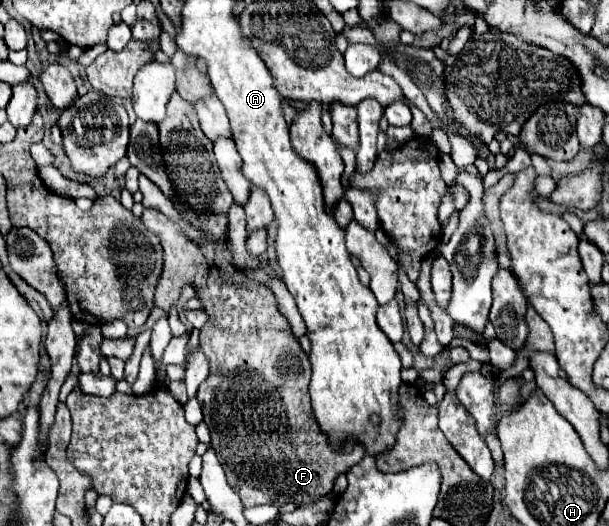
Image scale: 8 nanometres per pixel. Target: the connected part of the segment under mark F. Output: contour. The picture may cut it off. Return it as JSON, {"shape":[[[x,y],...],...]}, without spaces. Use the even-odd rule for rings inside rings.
{"shape":[[[141,119],[135,121],[135,125],[131,127],[127,157],[133,167],[141,169],[141,173],[149,177],[155,185],[159,185],[163,195],[173,201],[173,207],[179,213],[181,221],[209,235],[203,243],[197,243],[189,239],[187,235],[183,235],[179,225],[167,219],[159,211],[147,211],[141,217],[145,227],[159,235],[161,247],[165,251],[165,267],[163,267],[159,285],[155,289],[155,305],[169,313],[173,306],[179,306],[181,289],[185,285],[191,285],[195,289],[195,295],[199,297],[199,301],[209,311],[215,323],[215,325],[203,327],[201,331],[201,351],[211,363],[211,373],[199,385],[197,399],[203,407],[205,423],[211,431],[211,447],[215,449],[219,463],[225,469],[229,485],[233,487],[233,491],[237,491],[245,507],[267,505],[267,503],[313,503],[329,495],[333,491],[331,481],[335,483],[335,479],[341,473],[345,473],[349,467],[359,463],[365,451],[355,449],[343,455],[343,453],[333,453],[331,447],[327,445],[327,435],[319,429],[311,411],[311,403],[309,403],[309,391],[307,391],[307,383],[311,379],[309,359],[299,347],[297,337],[291,333],[289,321],[279,313],[273,291],[265,287],[263,283],[247,277],[241,269],[235,267],[233,255],[225,247],[229,217],[227,215],[197,215],[195,211],[189,211],[185,203],[177,203],[177,193],[173,191],[173,185],[169,183],[169,175],[161,159],[159,131],[155,123],[145,123]]]}

